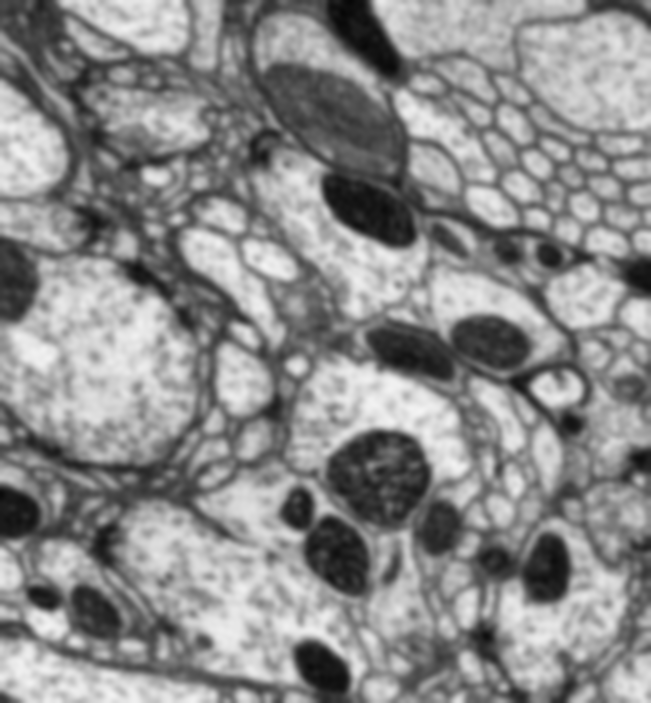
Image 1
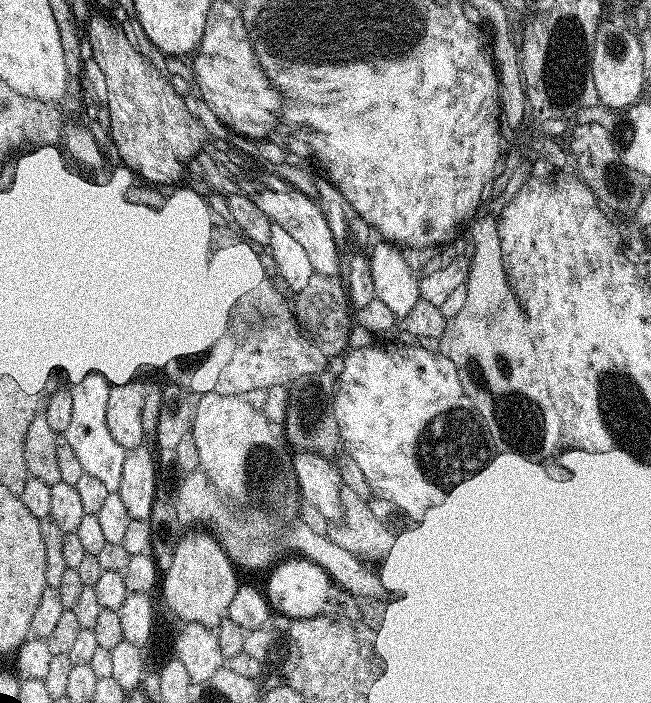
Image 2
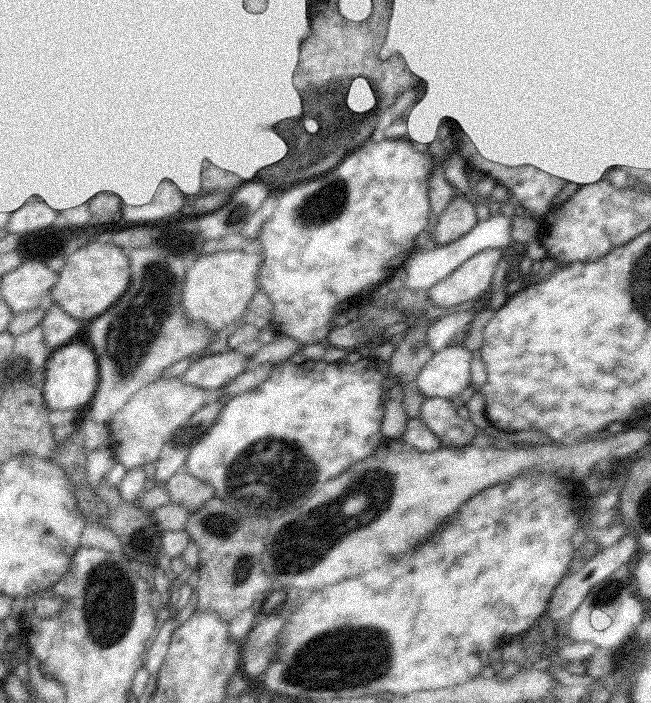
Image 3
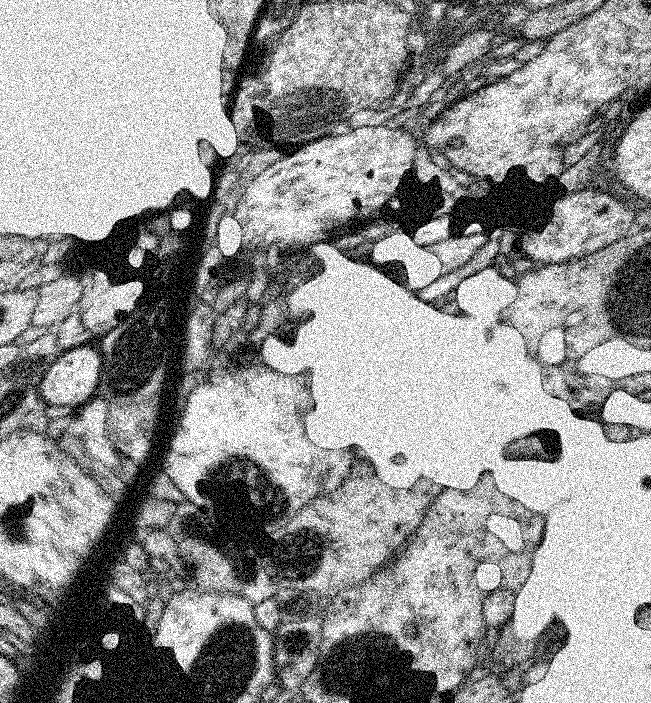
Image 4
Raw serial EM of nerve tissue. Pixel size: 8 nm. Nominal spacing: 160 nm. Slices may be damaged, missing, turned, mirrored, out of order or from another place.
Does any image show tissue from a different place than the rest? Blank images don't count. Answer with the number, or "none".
none

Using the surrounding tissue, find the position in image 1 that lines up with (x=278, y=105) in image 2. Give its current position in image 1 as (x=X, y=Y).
(x=64, y=257)

